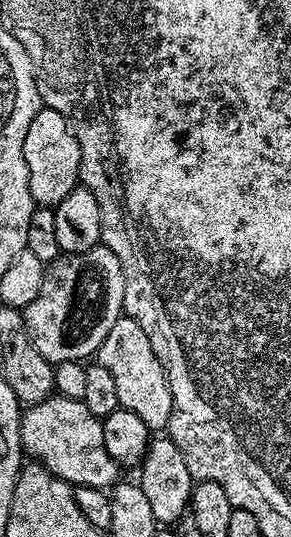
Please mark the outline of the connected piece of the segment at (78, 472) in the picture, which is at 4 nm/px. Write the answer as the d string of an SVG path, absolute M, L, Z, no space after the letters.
M52 396L36 406L26 407L19 420L19 441L28 459L39 462L72 487L107 490L120 481L121 467L109 456L109 448L105 448L103 423L85 408L83 401Z

